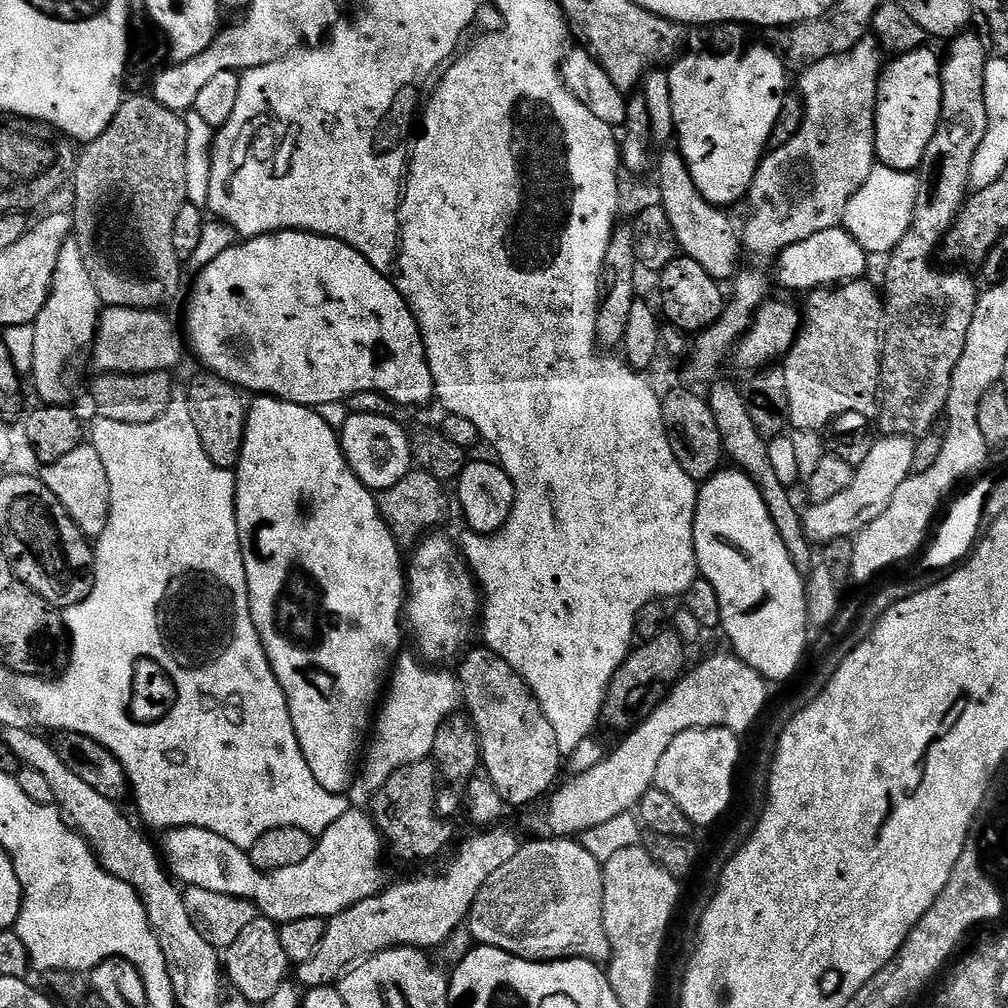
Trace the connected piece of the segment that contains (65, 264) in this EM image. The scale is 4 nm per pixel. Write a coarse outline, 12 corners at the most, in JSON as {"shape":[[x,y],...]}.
{"shape":[[70,238],[31,325],[39,403],[64,406],[68,363],[93,343],[102,305]]}

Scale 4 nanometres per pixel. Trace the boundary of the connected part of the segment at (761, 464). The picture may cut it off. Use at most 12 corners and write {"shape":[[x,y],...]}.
{"shape":[[716,382],[706,392],[724,455],[760,495],[801,574],[814,545],[801,509],[770,462],[747,395]]}

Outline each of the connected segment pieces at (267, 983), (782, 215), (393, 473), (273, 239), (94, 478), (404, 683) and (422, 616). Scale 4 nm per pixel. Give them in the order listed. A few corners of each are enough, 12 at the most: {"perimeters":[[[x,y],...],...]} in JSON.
{"perimeters":[[[258,916],[222,962],[239,995],[263,1006],[290,965],[275,921]],[[882,52],[799,73],[804,117],[760,162],[756,256],[843,221],[878,163]],[[350,414],[338,433],[373,493],[414,468],[414,444],[392,416]],[[270,232],[188,300],[207,371],[295,404],[434,396],[358,250]],[[91,443],[42,479],[89,538],[110,522],[110,478]],[[401,651],[362,760],[364,784],[432,755],[457,711],[453,673]],[[421,540],[406,616],[429,661],[454,655],[482,612],[461,549]]]}

